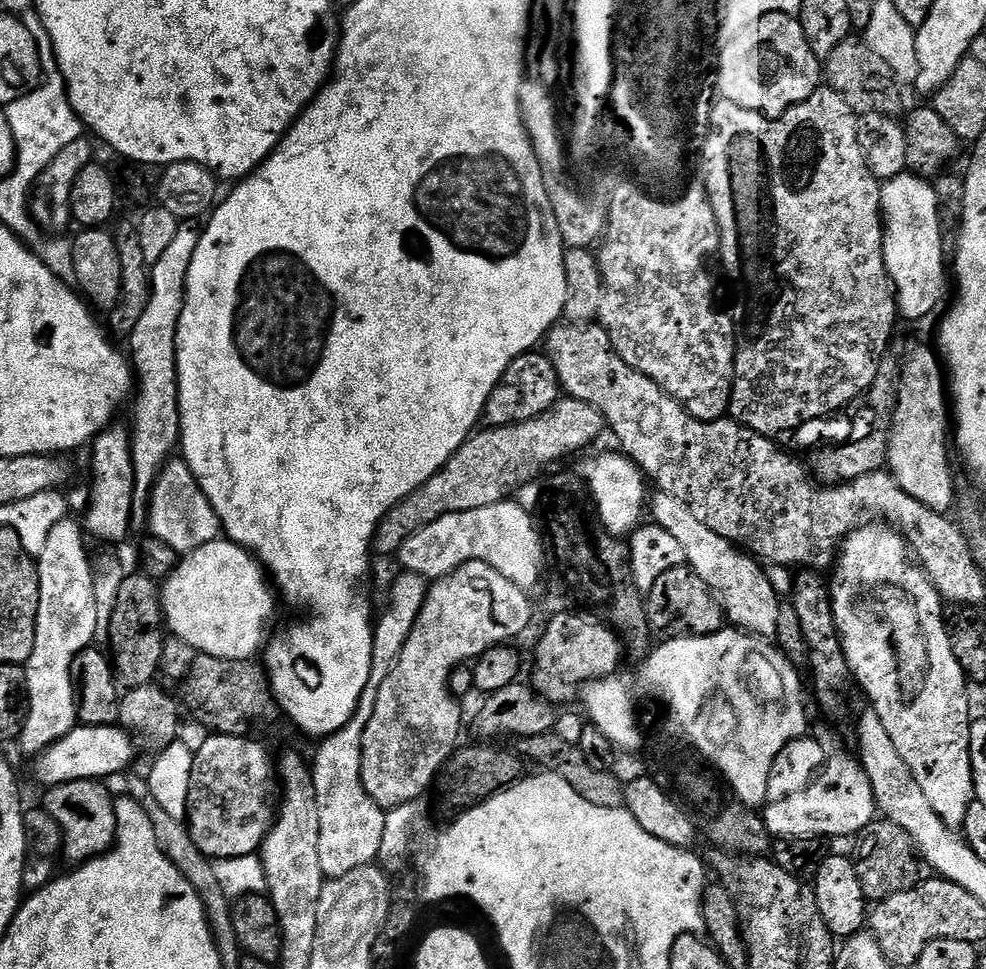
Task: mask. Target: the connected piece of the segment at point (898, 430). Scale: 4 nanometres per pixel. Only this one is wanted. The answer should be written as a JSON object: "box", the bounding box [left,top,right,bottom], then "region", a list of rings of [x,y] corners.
{"box":[886,344,958,514],"region":[[[912,344],[908,348],[908,353],[900,360],[900,378],[896,384],[896,406],[892,410],[892,424],[888,428],[888,462],[886,468],[892,473],[898,486],[902,486],[902,490],[906,490],[906,494],[910,494],[910,498],[918,498],[918,502],[922,502],[922,506],[930,506],[930,510],[948,514],[953,511],[958,499],[958,487],[956,488],[956,480],[952,477],[952,460],[948,457],[948,448],[950,452],[950,396],[946,391],[946,372],[942,367],[941,357],[933,349],[932,352],[920,344]]]}

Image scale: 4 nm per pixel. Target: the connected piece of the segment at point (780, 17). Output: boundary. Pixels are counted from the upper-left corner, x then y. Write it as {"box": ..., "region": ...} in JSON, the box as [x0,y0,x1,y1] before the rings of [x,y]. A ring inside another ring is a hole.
{"box":[716,12,822,117],"region":[[[775,12],[774,14],[766,14],[762,18],[755,20],[753,24],[746,24],[735,29],[736,32],[724,44],[724,49],[718,52],[718,75],[716,78],[716,87],[719,95],[725,100],[734,102],[734,106],[742,106],[751,112],[761,112],[764,116],[777,117],[793,108],[795,104],[800,104],[804,100],[810,99],[815,94],[817,88],[822,84],[822,60],[814,54],[814,50],[810,50],[810,42],[806,38],[804,28],[795,15],[786,12]]]}

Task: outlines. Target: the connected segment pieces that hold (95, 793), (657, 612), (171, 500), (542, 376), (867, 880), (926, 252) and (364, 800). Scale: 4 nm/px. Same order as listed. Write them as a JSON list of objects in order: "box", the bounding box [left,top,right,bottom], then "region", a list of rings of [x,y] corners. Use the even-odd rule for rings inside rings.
[{"box":[42,780,116,862],"region":[[[75,780],[54,784],[42,800],[42,806],[60,824],[64,835],[63,859],[87,862],[103,856],[116,842],[116,800],[108,793],[107,783],[98,780]]]},{"box":[646,566,726,638],"region":[[[687,566],[668,570],[658,580],[652,589],[646,593],[646,611],[648,627],[660,638],[675,638],[678,636],[712,636],[725,627],[726,617],[719,600],[698,578],[698,574]]]},{"box":[147,458,221,554],"region":[[[182,458],[169,460],[158,474],[152,496],[148,499],[147,527],[152,528],[151,535],[155,539],[166,542],[166,546],[174,546],[174,550],[181,554],[198,550],[198,546],[206,546],[206,542],[221,539],[218,514],[214,506],[210,506],[210,498],[202,494],[202,486],[198,486],[190,466]]]},{"box":[482,350,561,428],"region":[[[540,350],[524,352],[518,358],[514,358],[514,362],[510,362],[498,386],[494,386],[484,407],[482,420],[489,428],[530,422],[530,418],[538,418],[538,414],[550,410],[550,406],[554,406],[561,396],[560,379],[547,355]]]},{"box":[854,818,929,902],"region":[[[877,818],[865,826],[859,840],[860,857],[855,857],[854,863],[862,882],[862,890],[869,901],[879,902],[887,896],[902,894],[902,890],[910,890],[929,878],[928,865],[917,852],[916,843],[910,838],[910,834],[906,834],[902,826]]]},{"box":[880,171,944,320],"region":[[[905,171],[892,180],[883,181],[880,190],[880,211],[884,226],[884,261],[888,278],[892,282],[896,306],[901,317],[920,320],[928,316],[940,304],[944,296],[944,235],[938,218],[938,198],[935,187],[925,177]]]},{"box":[310,571,430,878],"region":[[[405,571],[399,575],[392,584],[392,601],[388,604],[388,610],[381,620],[379,617],[375,621],[372,630],[372,665],[366,690],[362,690],[362,698],[350,722],[346,722],[346,726],[342,726],[342,730],[333,736],[323,737],[319,741],[316,761],[313,759],[310,764],[318,802],[318,862],[322,862],[322,870],[328,878],[350,874],[350,870],[372,864],[379,857],[382,846],[386,812],[378,806],[378,802],[374,802],[374,798],[370,798],[370,794],[366,794],[366,786],[362,786],[362,738],[370,717],[374,715],[378,690],[382,690],[382,682],[386,682],[390,670],[394,670],[402,654],[402,646],[406,646],[416,619],[420,617],[430,587],[430,581],[424,576]]]}]

